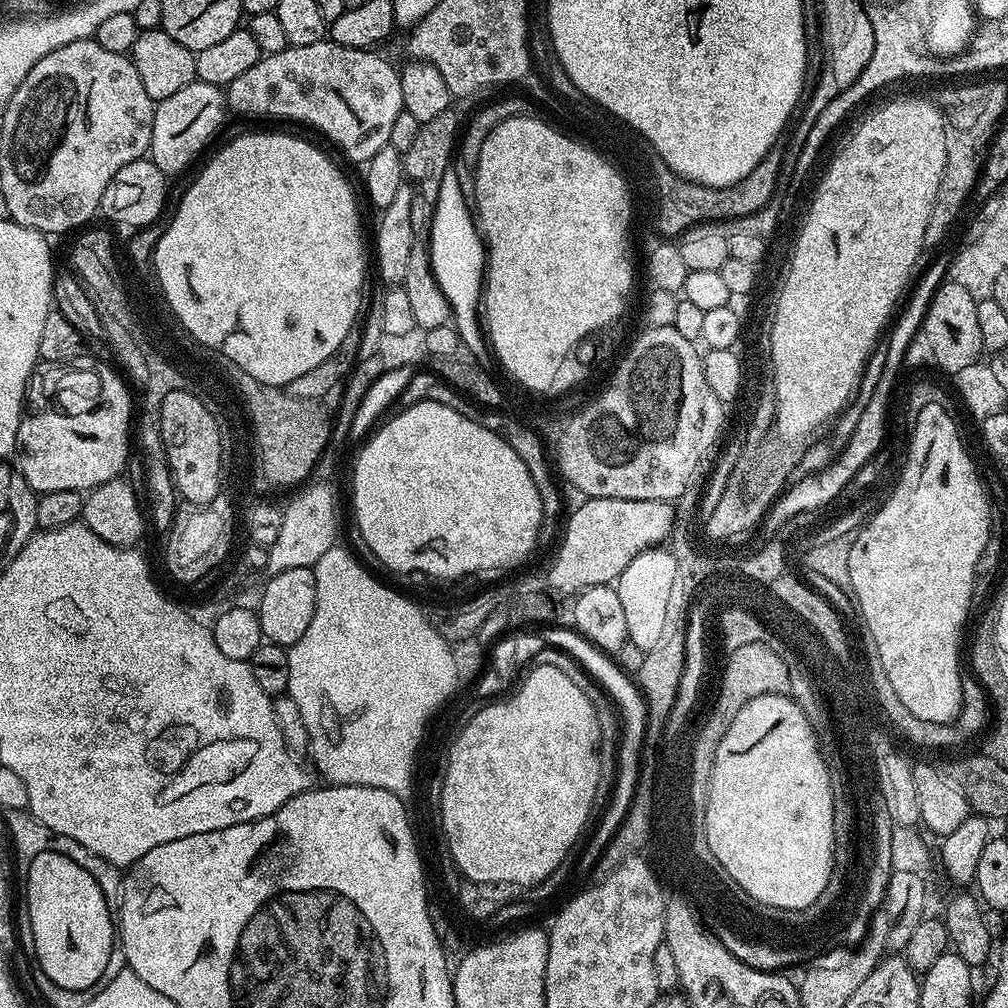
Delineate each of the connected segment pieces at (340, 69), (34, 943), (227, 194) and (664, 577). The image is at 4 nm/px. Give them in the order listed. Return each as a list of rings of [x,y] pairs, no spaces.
[[[325,38],[310,46],[289,46],[282,49],[278,54],[261,55],[260,60],[254,62],[254,66],[250,66],[250,70],[246,70],[246,74],[241,74],[240,77],[234,78],[234,82],[226,85],[227,107],[231,111],[233,108],[234,111],[241,112],[244,116],[281,116],[284,120],[297,120],[300,124],[309,124],[310,127],[317,128],[326,139],[333,140],[350,159],[367,162],[370,158],[374,158],[374,154],[378,154],[378,150],[386,147],[390,138],[390,130],[394,127],[394,121],[398,119],[398,114],[404,111],[402,82],[397,65],[392,65],[386,57],[379,56],[378,53],[379,51],[367,48],[347,48],[341,44],[336,44],[330,38]]]
[[[45,848],[44,854],[33,859],[30,865],[19,865],[19,872],[24,874],[24,900],[28,903],[26,906],[26,916],[36,916],[36,928],[30,933],[30,951],[38,954],[38,950],[44,948],[44,956],[40,958],[40,964],[44,964],[44,977],[47,983],[52,984],[56,988],[60,988],[60,984],[64,984],[64,988],[84,988],[84,984],[92,984],[92,980],[96,980],[96,976],[100,976],[100,968],[102,967],[102,958],[106,958],[108,954],[108,940],[112,935],[114,927],[114,912],[108,909],[110,904],[109,897],[102,894],[102,890],[98,886],[96,877],[87,868],[83,868],[78,862],[70,862],[68,860],[59,860],[60,852],[54,852],[52,848]]]
[[[252,132],[249,136],[230,141],[185,190],[172,221],[160,234],[164,237],[164,244],[160,244],[160,253],[154,261],[160,266],[160,280],[164,280],[168,300],[172,300],[176,312],[184,316],[184,324],[188,324],[188,328],[192,328],[200,340],[208,340],[216,352],[258,382],[275,388],[294,382],[335,355],[342,345],[342,338],[358,324],[356,315],[360,312],[360,295],[364,292],[364,240],[360,237],[360,212],[356,209],[356,196],[347,178],[340,173],[339,166],[326,153],[319,152],[314,145],[296,136],[287,136],[284,132]]]
[[[653,546],[642,554],[638,554],[622,570],[614,587],[622,602],[623,613],[626,614],[626,630],[628,639],[635,646],[640,646],[647,653],[656,647],[657,639],[665,625],[666,606],[669,605],[670,590],[673,589],[675,558],[664,546]]]

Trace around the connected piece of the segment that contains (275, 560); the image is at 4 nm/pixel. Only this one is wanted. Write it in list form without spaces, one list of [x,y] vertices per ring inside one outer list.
[[[316,482],[313,488],[298,493],[289,504],[283,505],[282,530],[278,530],[278,538],[274,538],[274,542],[266,548],[269,573],[312,568],[318,558],[337,543],[336,496],[327,487],[327,483]]]

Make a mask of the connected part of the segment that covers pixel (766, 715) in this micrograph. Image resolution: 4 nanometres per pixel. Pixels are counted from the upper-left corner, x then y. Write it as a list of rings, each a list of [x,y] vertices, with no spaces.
[[[783,692],[774,694],[762,694],[758,698],[750,698],[742,710],[731,722],[730,728],[726,730],[725,737],[718,744],[717,756],[713,762],[713,774],[710,778],[708,805],[705,812],[705,832],[709,842],[710,851],[718,858],[726,874],[734,878],[758,902],[774,908],[783,908],[786,911],[798,911],[810,906],[812,902],[825,889],[827,880],[831,876],[833,852],[835,850],[834,822],[832,812],[828,812],[828,780],[824,780],[823,754],[820,752],[819,742],[816,740],[815,732],[811,722],[807,720],[803,710],[792,700],[792,697]]]

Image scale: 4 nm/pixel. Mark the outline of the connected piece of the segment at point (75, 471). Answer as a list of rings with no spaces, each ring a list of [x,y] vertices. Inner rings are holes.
[[[81,358],[66,364],[45,363],[28,381],[26,403],[20,418],[18,437],[18,472],[37,494],[54,490],[87,493],[117,479],[125,471],[128,450],[128,427],[132,424],[132,400],[120,376],[100,360]]]

